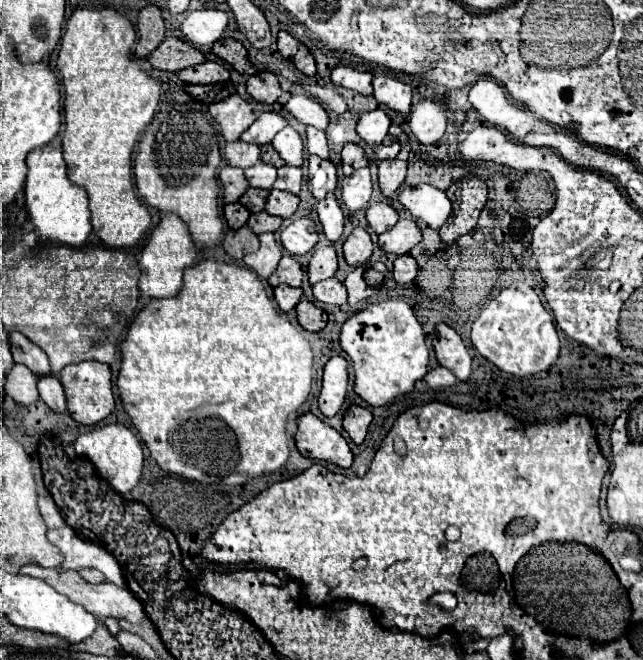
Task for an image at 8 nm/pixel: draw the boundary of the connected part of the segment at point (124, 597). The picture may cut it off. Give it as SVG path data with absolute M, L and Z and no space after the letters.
M27 564L27 566L23 566L21 568L21 574L29 574L29 576L33 576L33 578L41 578L41 580L45 580L49 586L53 586L57 592L61 592L63 596L67 596L71 602L75 602L75 604L79 604L79 606L83 606L87 612L91 612L93 616L97 616L97 618L123 618L123 620L127 620L127 622L131 622L131 624L141 624L143 620L145 620L145 610L143 610L143 606L135 600L135 596L125 588L119 588L119 586L115 586L115 584L109 584L109 582L103 582L103 584L89 584L89 582L85 582L75 570L65 570L65 572L57 572L57 570L51 570L51 568L41 568L41 566L37 566L37 564Z

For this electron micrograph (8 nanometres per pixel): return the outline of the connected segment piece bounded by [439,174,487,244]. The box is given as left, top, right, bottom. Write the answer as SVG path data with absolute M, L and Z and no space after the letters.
M467 174L447 188L447 196L453 202L453 210L439 234L445 244L451 244L457 240L457 236L463 236L475 228L487 202L487 186L475 174Z

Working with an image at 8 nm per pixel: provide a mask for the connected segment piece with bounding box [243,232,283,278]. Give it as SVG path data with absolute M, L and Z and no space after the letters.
M271 232L261 234L259 240L261 240L259 250L253 252L253 254L247 254L247 256L243 258L243 262L245 262L251 270L255 270L261 278L269 278L269 276L277 270L277 264L279 264L281 256L283 256L283 250L281 250L281 246L275 242L275 236L273 236Z

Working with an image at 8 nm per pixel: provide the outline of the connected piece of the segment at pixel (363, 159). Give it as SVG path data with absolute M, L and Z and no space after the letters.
M345 144L343 152L341 152L341 162L343 162L343 172L345 174L353 174L355 170L359 170L359 168L369 164L367 154L357 144Z

